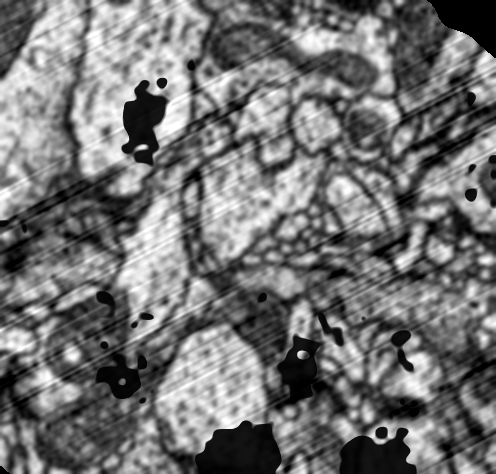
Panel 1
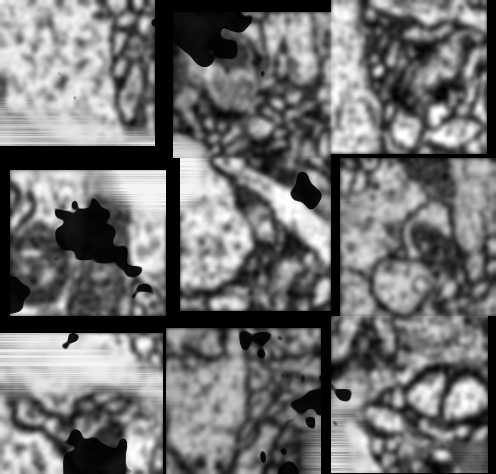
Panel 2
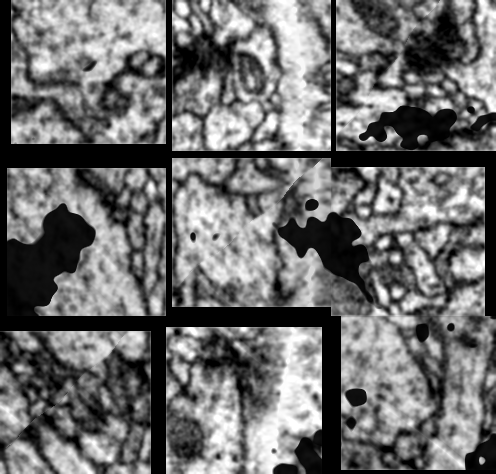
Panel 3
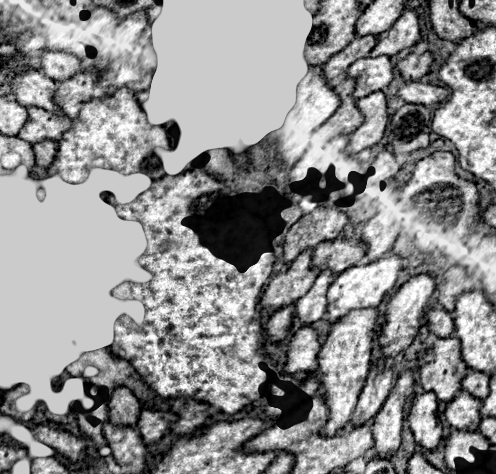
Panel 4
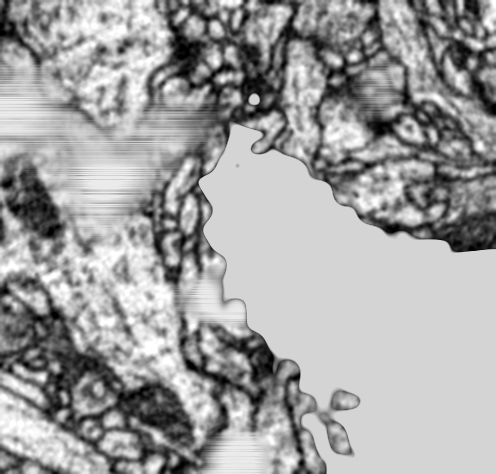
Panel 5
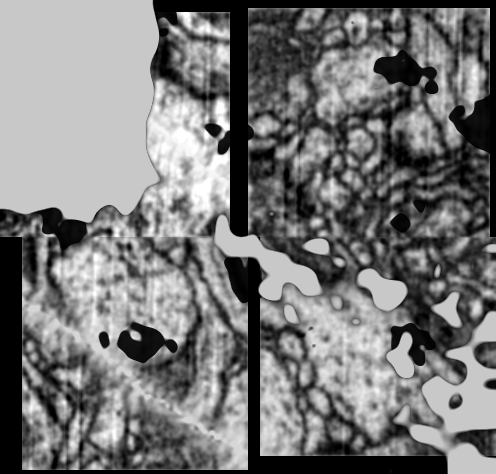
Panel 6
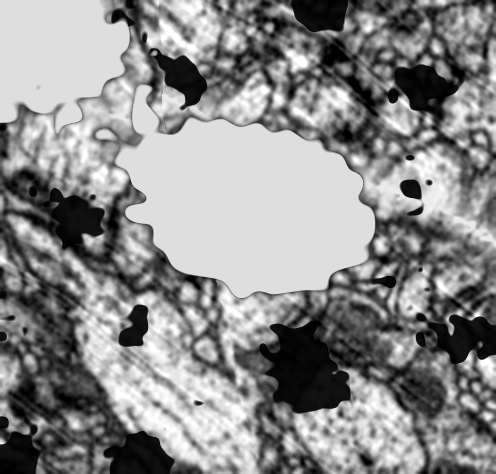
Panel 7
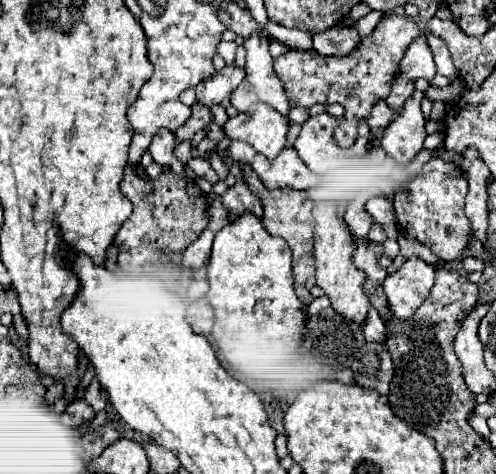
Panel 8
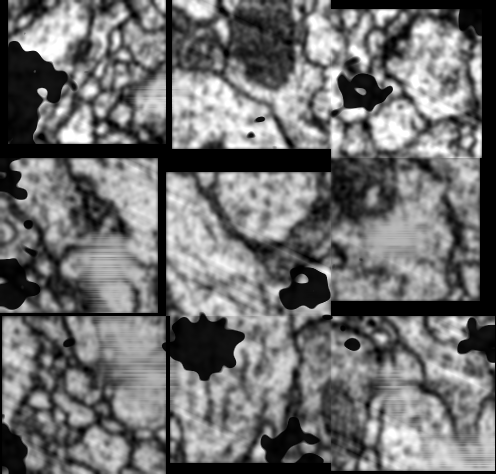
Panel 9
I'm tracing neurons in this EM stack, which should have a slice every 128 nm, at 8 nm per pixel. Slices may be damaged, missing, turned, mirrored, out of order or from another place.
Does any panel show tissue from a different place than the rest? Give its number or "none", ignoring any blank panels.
4

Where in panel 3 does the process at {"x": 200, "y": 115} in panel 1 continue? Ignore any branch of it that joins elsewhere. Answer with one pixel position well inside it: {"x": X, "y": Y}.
{"x": 136, "y": 179}

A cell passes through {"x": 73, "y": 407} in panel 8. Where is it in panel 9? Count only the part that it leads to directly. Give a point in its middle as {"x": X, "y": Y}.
{"x": 75, "y": 266}

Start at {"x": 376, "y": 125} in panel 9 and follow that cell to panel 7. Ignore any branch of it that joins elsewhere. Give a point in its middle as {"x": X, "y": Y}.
{"x": 416, "y": 293}

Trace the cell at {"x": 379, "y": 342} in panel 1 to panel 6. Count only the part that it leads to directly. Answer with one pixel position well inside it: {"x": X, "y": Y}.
{"x": 311, "y": 16}

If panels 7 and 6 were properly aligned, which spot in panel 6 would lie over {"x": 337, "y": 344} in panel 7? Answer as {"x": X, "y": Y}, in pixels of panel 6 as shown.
{"x": 162, "y": 370}

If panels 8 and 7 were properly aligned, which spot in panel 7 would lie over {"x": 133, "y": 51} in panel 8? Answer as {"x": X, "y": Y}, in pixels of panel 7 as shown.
{"x": 135, "y": 73}

